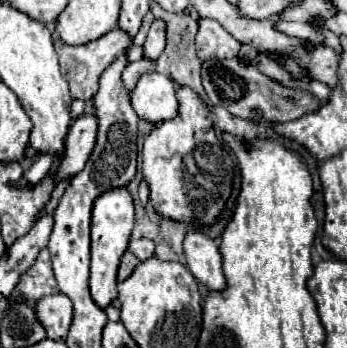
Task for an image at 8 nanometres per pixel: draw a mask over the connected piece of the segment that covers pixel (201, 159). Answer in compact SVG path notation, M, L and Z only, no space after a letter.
M179 88L179 116L155 124L155 130L145 138L141 172L149 186L149 200L155 212L173 222L195 226L211 226L233 192L235 164L227 158L213 132L213 122L205 102L191 90Z

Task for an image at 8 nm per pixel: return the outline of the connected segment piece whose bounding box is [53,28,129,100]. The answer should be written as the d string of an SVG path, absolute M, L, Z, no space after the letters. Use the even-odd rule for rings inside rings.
M115 28L115 30L107 32L105 36L93 40L93 42L81 44L81 46L65 44L61 38L55 38L53 46L55 46L55 52L59 54L61 74L67 78L72 98L91 100L95 96L95 92L97 92L97 84L99 84L101 72L129 46L129 36L125 36L125 32L121 32L119 28Z

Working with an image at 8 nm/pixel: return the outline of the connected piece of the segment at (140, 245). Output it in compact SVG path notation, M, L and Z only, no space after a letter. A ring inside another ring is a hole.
M139 238L139 240L131 240L129 242L129 252L133 252L139 260L147 260L149 256L153 256L155 252L155 244L147 238Z

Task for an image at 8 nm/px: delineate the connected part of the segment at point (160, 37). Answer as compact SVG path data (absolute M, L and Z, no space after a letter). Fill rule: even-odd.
M155 18L149 32L147 32L145 56L149 56L151 60L157 60L163 50L165 50L165 20Z

